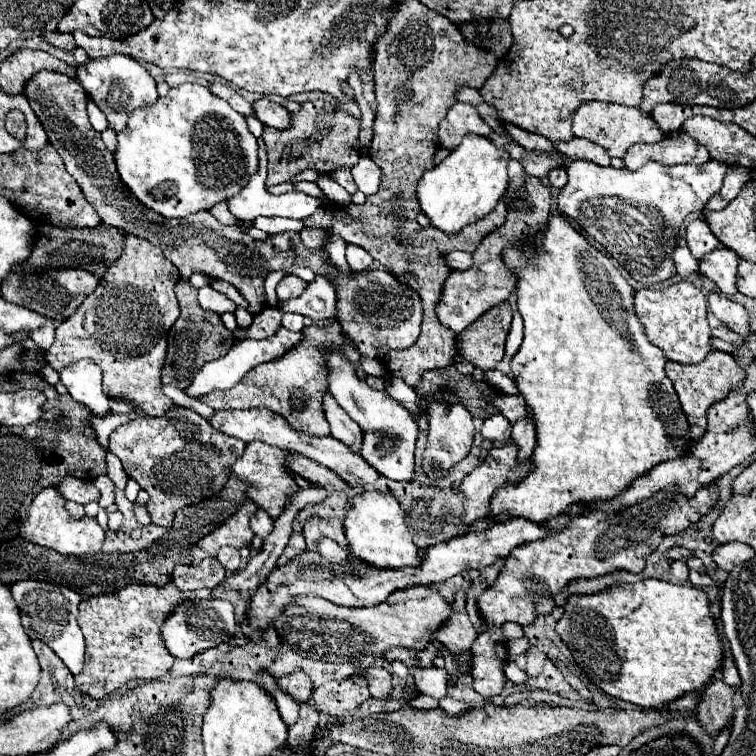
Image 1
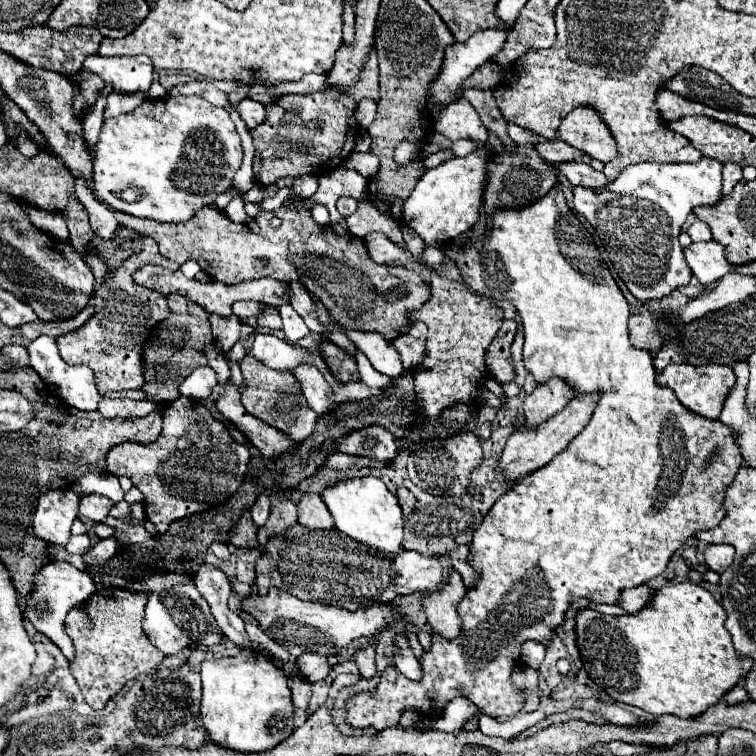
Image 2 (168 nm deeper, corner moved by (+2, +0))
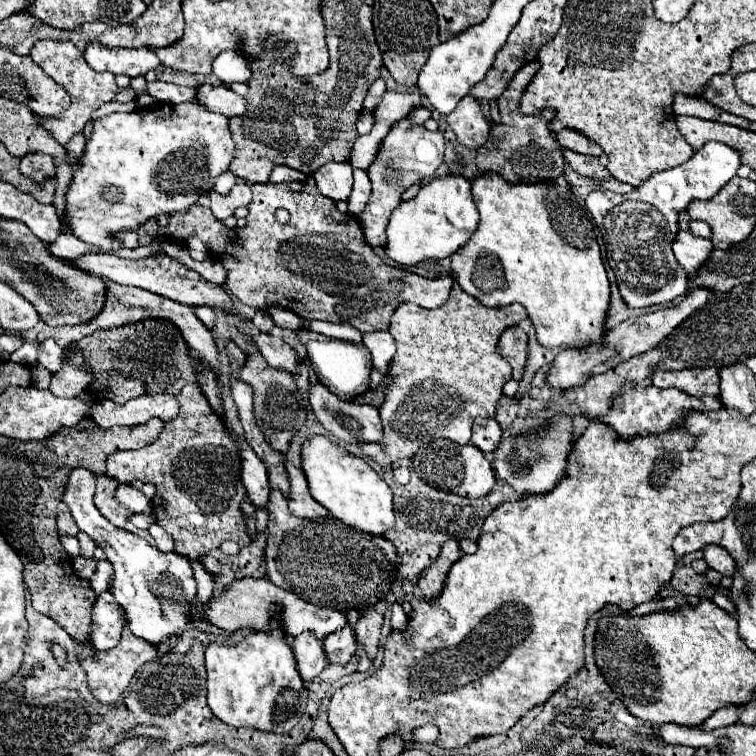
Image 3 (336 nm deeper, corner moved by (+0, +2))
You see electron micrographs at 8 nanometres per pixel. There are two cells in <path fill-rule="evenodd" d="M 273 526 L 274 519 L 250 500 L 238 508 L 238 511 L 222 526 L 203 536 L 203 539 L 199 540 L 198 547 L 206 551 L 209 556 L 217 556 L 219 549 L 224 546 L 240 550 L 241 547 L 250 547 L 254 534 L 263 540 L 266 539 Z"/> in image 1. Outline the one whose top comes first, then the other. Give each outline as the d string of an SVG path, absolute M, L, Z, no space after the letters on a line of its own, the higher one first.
M254 501L246 502L238 508L230 519L219 526L209 535L199 540L198 547L206 551L209 556L217 556L219 549L224 546L240 550L241 547L250 547L254 533L251 530L250 520L258 509Z
M258 508L256 509L256 513L254 513L253 517L251 517L250 526L253 533L264 540L273 529L274 519L272 519L272 517L269 517L266 511Z

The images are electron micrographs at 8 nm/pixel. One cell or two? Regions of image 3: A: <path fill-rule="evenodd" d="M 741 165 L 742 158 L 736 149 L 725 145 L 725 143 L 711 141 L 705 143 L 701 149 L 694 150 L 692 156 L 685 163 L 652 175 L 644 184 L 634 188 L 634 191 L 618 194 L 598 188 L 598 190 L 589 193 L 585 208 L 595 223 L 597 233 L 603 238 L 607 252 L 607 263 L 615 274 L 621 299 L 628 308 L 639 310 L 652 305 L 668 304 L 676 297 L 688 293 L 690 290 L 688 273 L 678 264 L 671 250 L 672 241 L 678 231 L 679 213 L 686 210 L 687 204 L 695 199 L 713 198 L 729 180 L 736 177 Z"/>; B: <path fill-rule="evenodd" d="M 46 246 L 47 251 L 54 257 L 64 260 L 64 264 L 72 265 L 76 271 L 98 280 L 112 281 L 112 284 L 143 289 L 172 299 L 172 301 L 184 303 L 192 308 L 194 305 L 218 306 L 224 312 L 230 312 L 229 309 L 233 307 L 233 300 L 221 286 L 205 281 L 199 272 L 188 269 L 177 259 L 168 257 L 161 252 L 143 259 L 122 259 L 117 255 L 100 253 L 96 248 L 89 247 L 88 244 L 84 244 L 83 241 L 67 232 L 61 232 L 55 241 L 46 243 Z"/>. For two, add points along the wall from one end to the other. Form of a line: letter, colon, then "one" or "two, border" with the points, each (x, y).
A: one
B: two, border (96, 251), (87, 251), (80, 253), (76, 257), (64, 260)

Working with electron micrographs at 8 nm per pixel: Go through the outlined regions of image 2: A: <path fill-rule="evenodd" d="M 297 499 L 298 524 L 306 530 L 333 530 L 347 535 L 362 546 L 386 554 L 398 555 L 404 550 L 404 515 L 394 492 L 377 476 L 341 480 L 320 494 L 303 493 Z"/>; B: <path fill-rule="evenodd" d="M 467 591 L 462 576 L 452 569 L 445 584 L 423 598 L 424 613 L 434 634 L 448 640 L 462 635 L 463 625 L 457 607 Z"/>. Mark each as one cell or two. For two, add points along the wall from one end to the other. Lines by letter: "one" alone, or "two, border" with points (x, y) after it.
A: two, border (320, 495), (328, 508), (336, 529)
B: one

